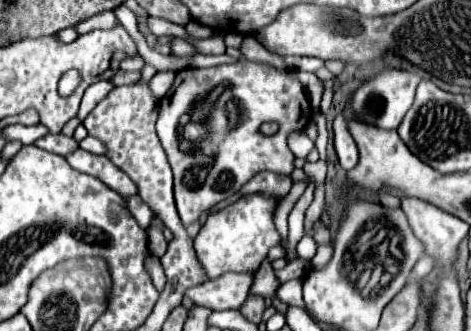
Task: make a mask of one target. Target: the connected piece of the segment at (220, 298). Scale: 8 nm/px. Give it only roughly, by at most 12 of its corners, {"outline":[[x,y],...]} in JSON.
{"outline":[[226,274],[186,294],[212,310],[240,308],[254,274]]}

